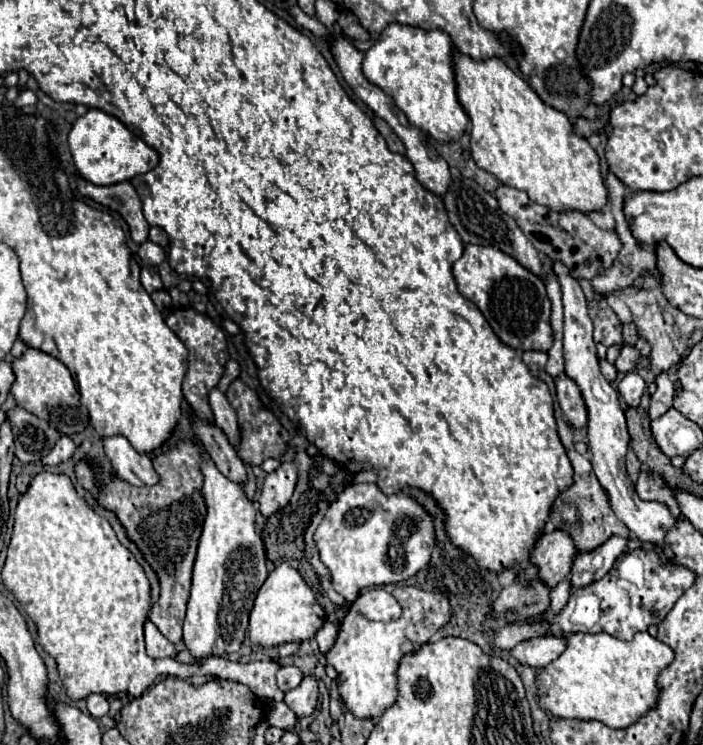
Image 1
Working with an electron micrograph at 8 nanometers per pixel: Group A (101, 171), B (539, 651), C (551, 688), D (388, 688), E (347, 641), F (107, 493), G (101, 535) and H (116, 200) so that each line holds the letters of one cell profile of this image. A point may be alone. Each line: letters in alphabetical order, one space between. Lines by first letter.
A
B
C
D E
F
G
H

